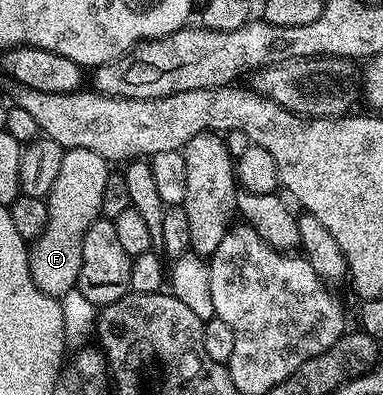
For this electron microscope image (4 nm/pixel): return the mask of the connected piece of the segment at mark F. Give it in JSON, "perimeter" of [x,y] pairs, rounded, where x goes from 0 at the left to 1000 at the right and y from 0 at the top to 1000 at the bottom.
{"perimeter":[[[193,375],[167,382],[162,425],[141,456],[141,476],[131,476],[125,499],[125,554],[120,587],[89,615],[81,615],[73,666],[78,699],[89,699],[89,719],[110,729],[131,752],[164,757],[164,744],[191,742],[198,734],[204,689],[214,689],[214,608],[253,552],[264,549],[266,486],[277,486],[277,456],[287,438],[287,413],[279,400],[256,395],[256,385],[235,385],[235,375]]]}

